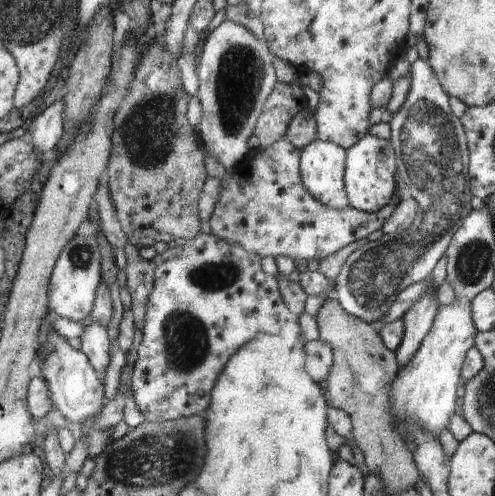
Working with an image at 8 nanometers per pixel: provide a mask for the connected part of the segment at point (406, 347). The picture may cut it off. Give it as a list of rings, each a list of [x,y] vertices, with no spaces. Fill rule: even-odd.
[[[431,287],[428,293],[424,293],[404,314],[402,320],[405,326],[403,339],[394,352],[399,368],[408,366],[415,352],[422,346],[423,340],[431,332],[432,323],[439,310],[439,302],[436,296],[437,288]]]

